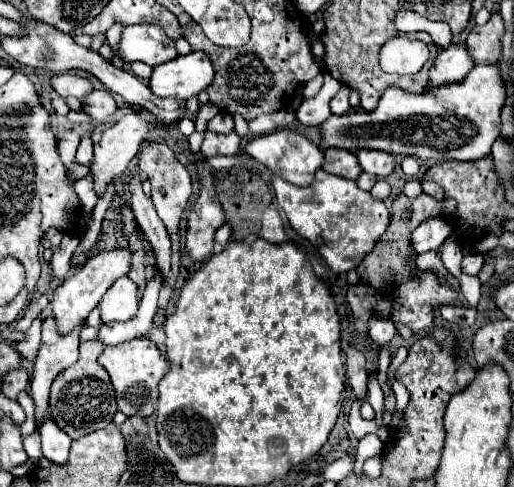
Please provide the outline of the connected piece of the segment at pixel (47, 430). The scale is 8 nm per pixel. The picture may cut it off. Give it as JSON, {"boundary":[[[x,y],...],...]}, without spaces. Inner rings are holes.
{"boundary":[[[46,418],[40,426],[40,436],[42,436],[42,454],[54,464],[64,464],[68,460],[68,450],[70,450],[70,436],[66,436],[52,418]]]}

